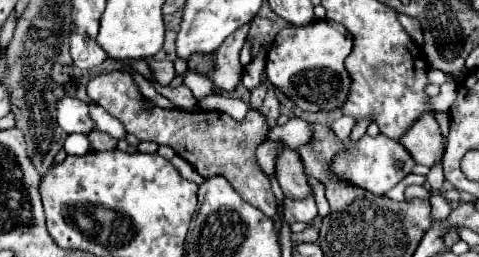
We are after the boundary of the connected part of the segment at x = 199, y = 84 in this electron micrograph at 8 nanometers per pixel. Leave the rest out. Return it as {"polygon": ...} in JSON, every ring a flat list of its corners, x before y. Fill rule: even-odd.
{"polygon":[[186,70,182,75,184,77,183,84,192,91,197,101,200,101,207,95,213,94,214,84,206,76,190,70]]}

